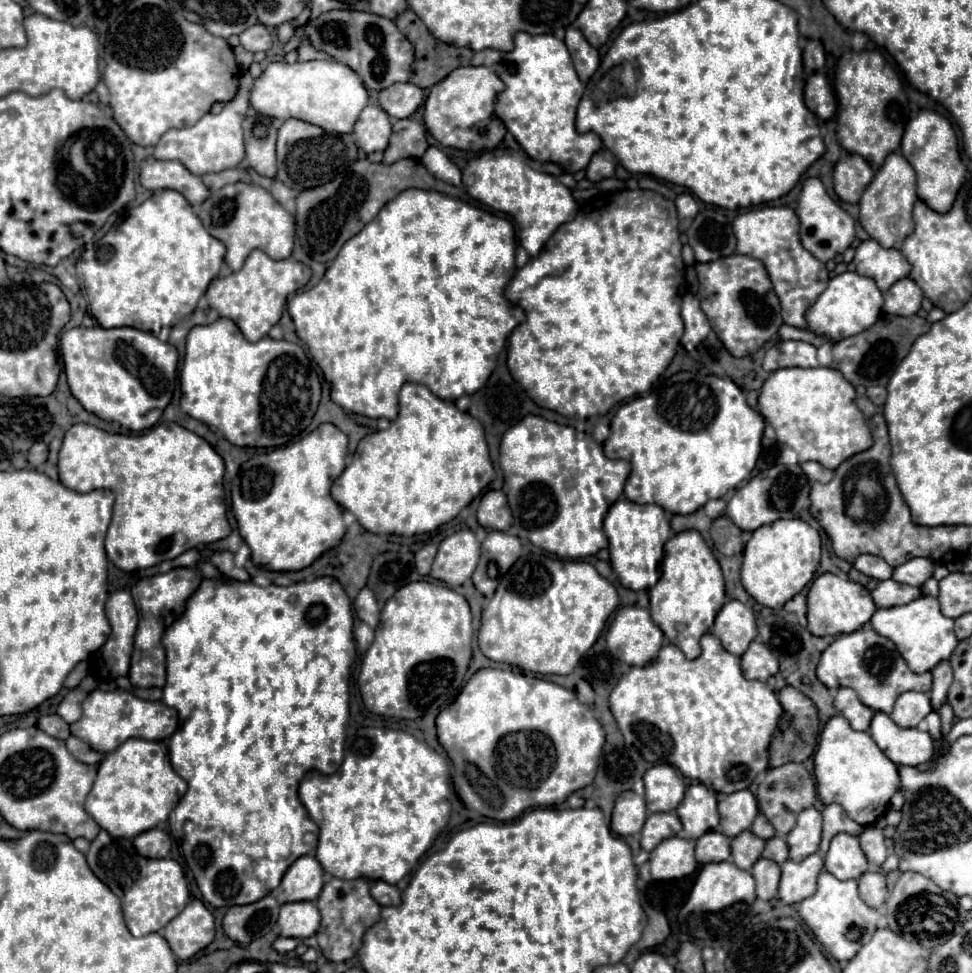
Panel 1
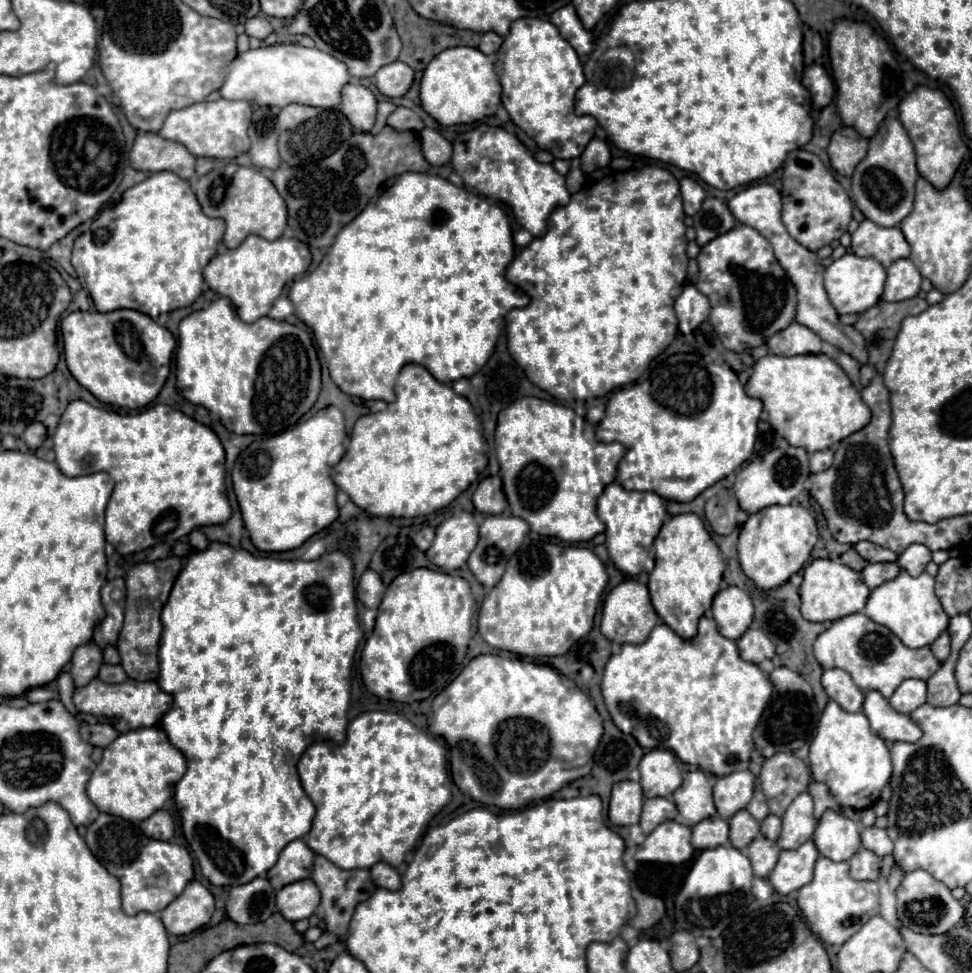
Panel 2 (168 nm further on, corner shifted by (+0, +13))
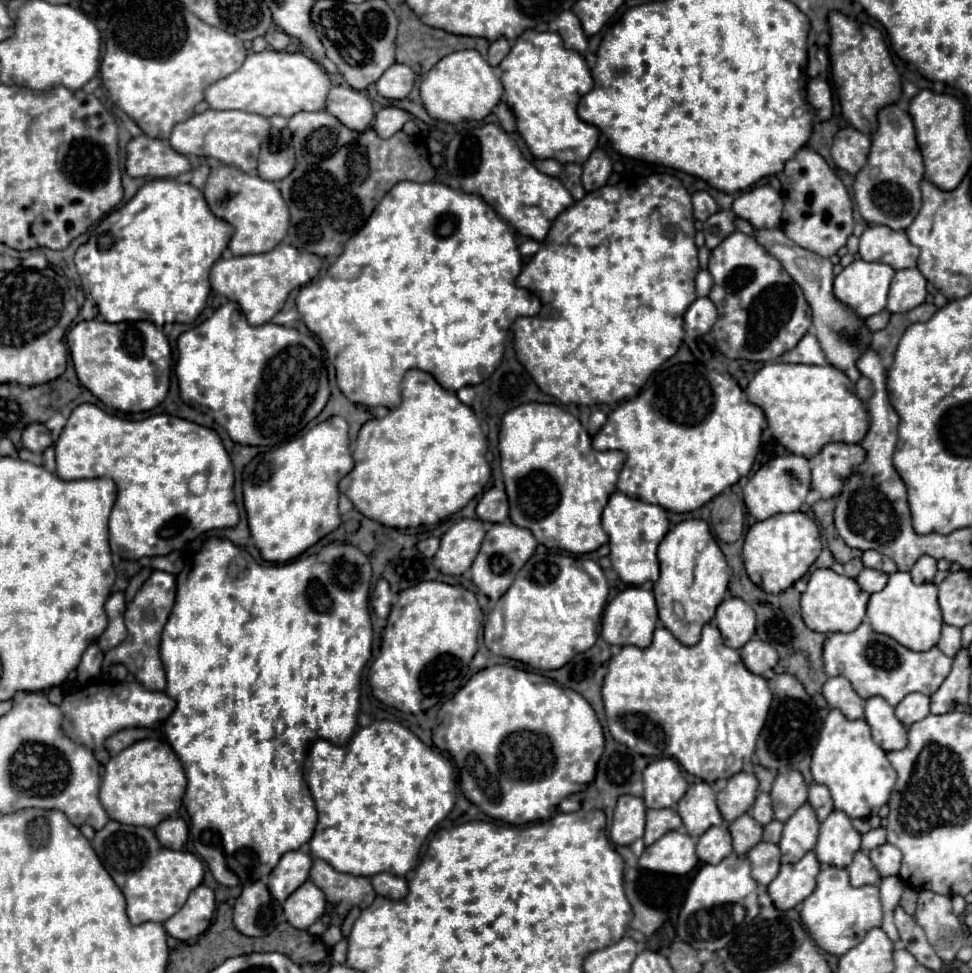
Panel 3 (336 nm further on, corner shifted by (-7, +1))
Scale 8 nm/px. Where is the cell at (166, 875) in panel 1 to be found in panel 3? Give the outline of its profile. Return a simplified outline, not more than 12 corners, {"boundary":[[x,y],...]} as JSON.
{"boundary":[[111,820],[91,844],[133,924],[165,922],[203,880],[195,854]]}

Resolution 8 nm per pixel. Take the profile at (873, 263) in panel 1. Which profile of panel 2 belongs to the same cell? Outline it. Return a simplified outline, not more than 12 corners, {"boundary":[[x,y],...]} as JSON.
{"boundary":[[864,220],[852,234],[856,256],[884,268],[910,256],[898,226]]}

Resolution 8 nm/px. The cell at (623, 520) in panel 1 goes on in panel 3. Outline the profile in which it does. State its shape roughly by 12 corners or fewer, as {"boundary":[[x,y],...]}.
{"boundary":[[619,490],[603,510],[613,570],[659,578],[665,510]]}

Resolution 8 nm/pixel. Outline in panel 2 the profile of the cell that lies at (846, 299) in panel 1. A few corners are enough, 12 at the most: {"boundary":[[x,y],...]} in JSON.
{"boundary":[[844,254],[824,270],[840,316],[876,306],[886,270]]}

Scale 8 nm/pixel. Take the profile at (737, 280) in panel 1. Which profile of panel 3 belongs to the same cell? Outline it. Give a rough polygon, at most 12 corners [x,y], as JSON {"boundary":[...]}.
{"boundary":[[735,230],[711,250],[711,330],[771,362],[811,326],[803,290]]}

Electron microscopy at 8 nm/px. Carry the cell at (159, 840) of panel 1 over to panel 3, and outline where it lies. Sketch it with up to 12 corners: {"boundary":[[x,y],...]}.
{"boundary":[[167,818],[157,828],[159,842],[181,850],[187,842],[187,824]]}

